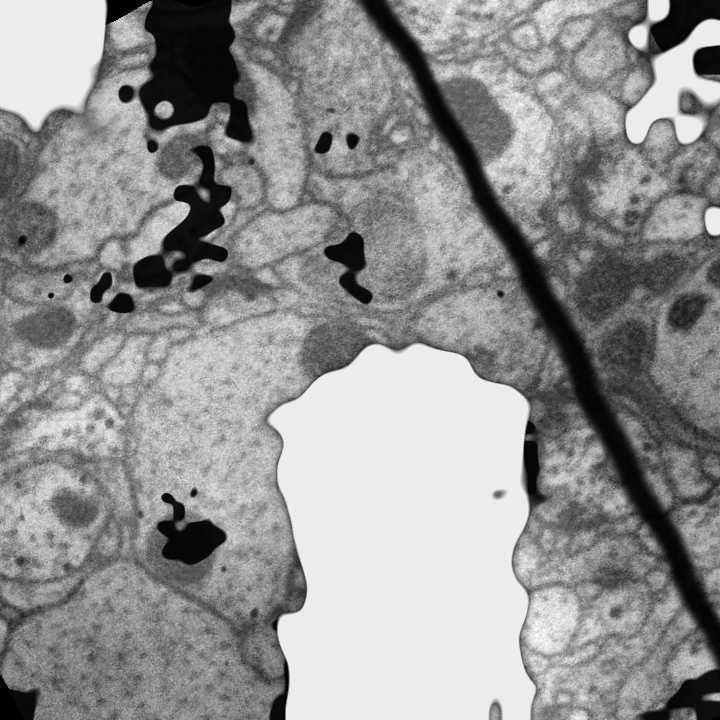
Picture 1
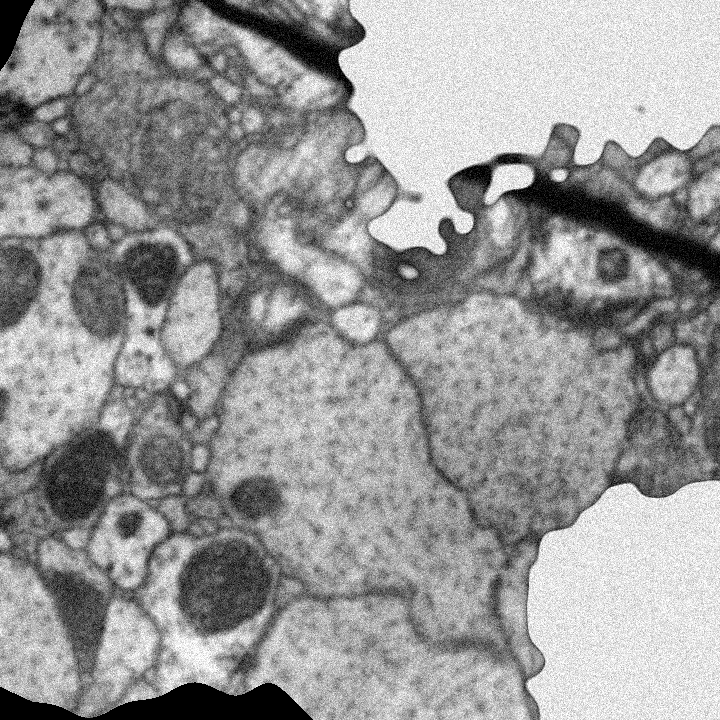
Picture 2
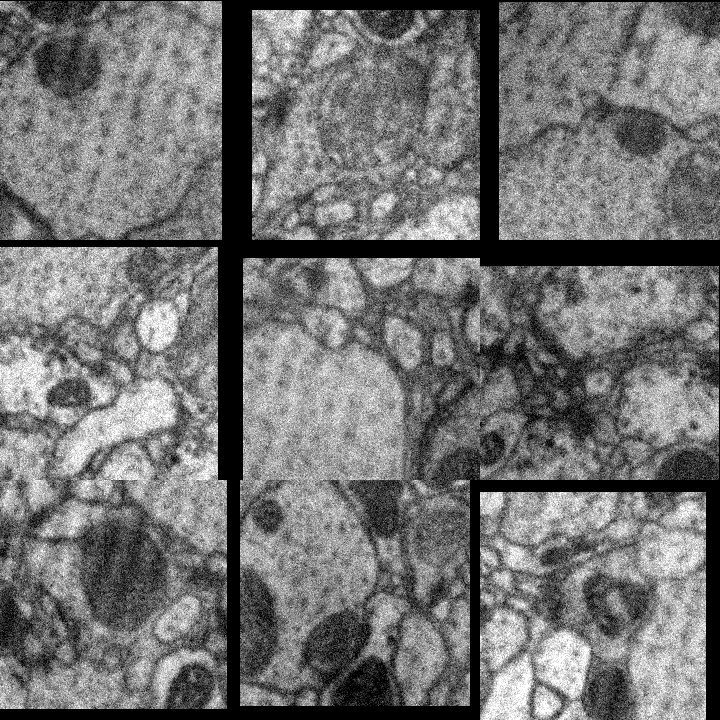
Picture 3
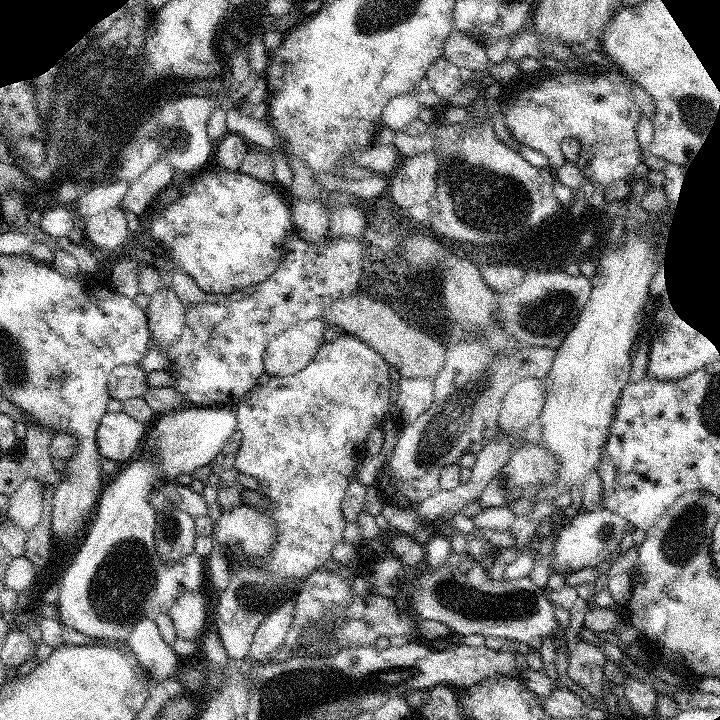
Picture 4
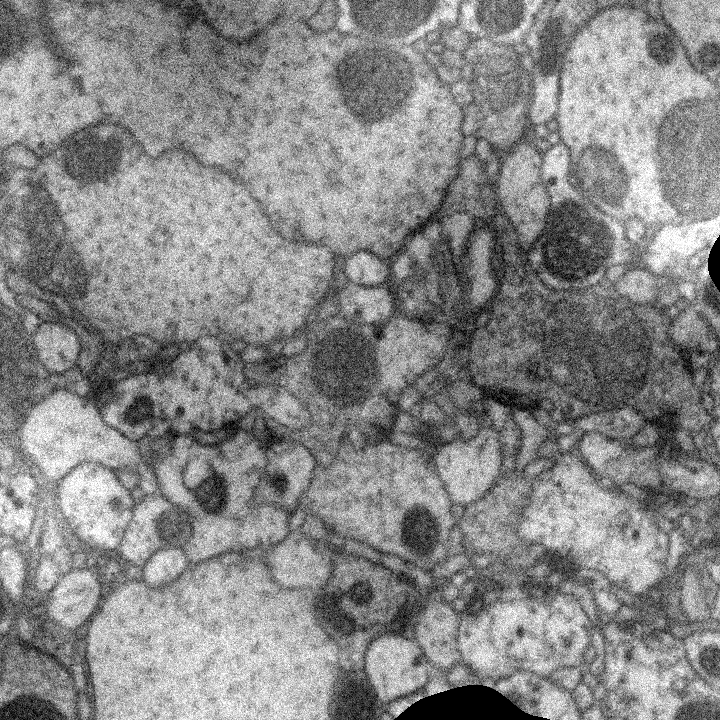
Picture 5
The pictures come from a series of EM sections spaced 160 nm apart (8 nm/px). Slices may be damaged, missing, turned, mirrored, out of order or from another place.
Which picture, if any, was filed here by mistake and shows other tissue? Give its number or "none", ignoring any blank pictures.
4

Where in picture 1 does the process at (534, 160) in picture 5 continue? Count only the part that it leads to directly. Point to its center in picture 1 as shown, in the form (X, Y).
(270, 236)

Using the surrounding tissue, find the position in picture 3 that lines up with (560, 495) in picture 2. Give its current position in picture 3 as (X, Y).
(620, 177)

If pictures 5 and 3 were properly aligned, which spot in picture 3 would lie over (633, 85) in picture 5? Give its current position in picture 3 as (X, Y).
(299, 543)

